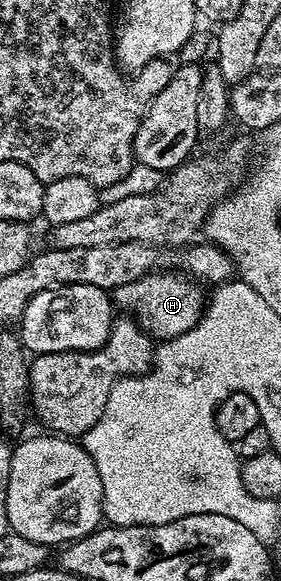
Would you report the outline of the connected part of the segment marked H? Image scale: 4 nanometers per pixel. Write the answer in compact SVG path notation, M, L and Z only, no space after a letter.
M182 271L162 272L149 273L132 283L124 283L124 287L116 287L112 291L113 304L123 314L137 321L154 339L169 339L184 335L189 329L196 327L204 312L203 286L197 280L191 279Z

